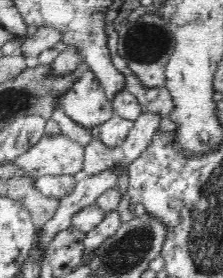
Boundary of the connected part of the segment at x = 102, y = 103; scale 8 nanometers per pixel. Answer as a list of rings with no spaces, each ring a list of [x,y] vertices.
[[[83,68],[74,85],[62,96],[64,112],[78,124],[92,129],[113,117],[109,102],[100,81],[92,71]]]

